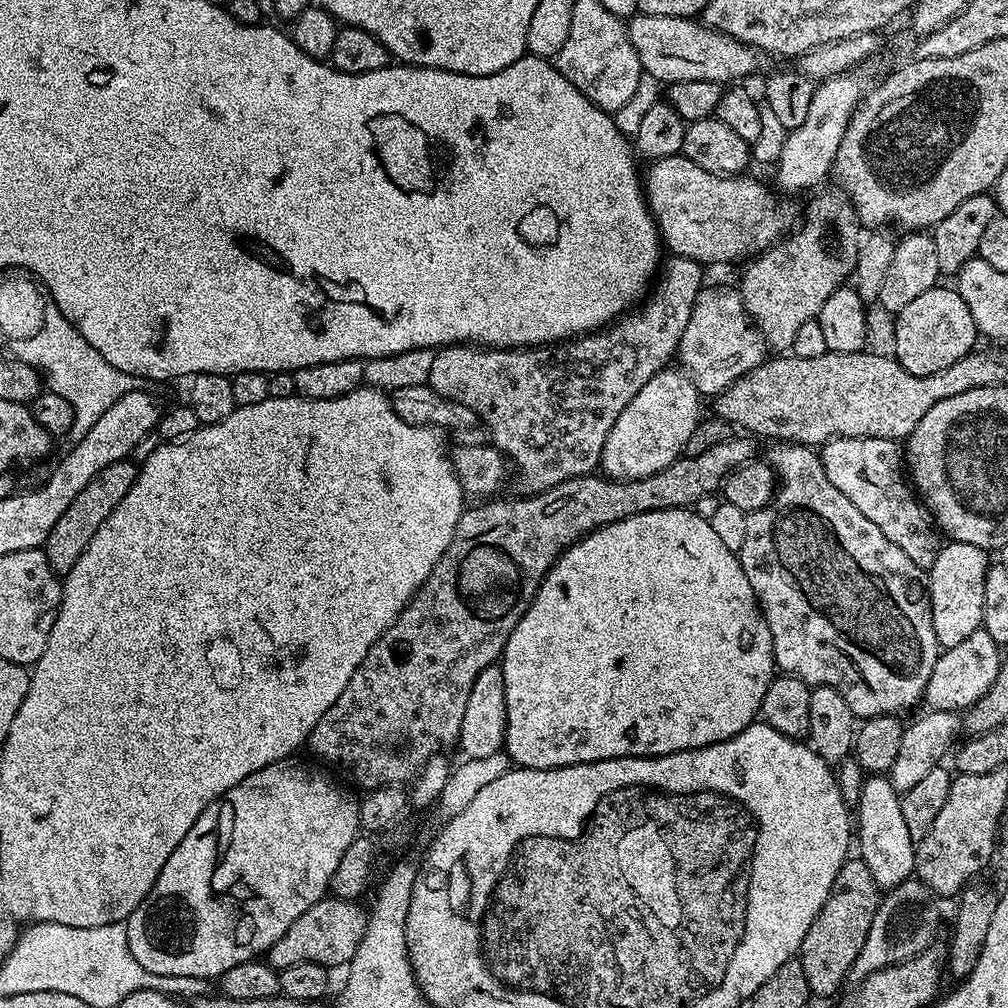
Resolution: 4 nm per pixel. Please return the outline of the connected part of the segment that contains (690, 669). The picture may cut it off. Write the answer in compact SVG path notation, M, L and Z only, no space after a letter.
M692 508L634 514L634 518L602 526L583 536L579 544L571 544L556 559L526 614L522 614L518 626L514 626L507 638L502 657L506 682L503 751L507 752L513 765L521 768L565 768L623 756L665 756L717 744L738 735L757 719L762 698L774 679L770 626L760 613L760 603L750 586L750 578L746 578L746 570L742 570L739 555L726 550L718 534L714 534L712 521L702 518Z

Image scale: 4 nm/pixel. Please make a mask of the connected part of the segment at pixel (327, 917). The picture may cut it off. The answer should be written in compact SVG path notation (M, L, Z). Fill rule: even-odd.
M319 900L310 906L310 910L306 910L306 914L299 916L298 922L294 922L294 926L290 926L278 942L274 942L272 949L266 953L267 963L277 970L298 966L298 962L314 962L329 970L335 970L339 964L340 967L347 966L354 958L368 925L368 912L360 906L351 900Z

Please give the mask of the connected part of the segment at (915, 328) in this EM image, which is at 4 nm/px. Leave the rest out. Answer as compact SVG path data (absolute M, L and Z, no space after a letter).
M937 286L926 290L919 298L914 298L910 306L895 313L896 318L896 351L894 359L904 369L915 376L938 374L946 366L954 366L958 358L967 356L977 347L978 333L966 302L956 293L955 287Z

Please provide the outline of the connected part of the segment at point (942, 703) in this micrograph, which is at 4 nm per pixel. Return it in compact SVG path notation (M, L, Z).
M982 630L970 634L970 638L958 642L958 646L943 649L936 659L923 699L929 700L932 703L929 705L938 712L960 712L971 708L986 695L990 686L994 686L1002 663L1000 652L990 634Z

